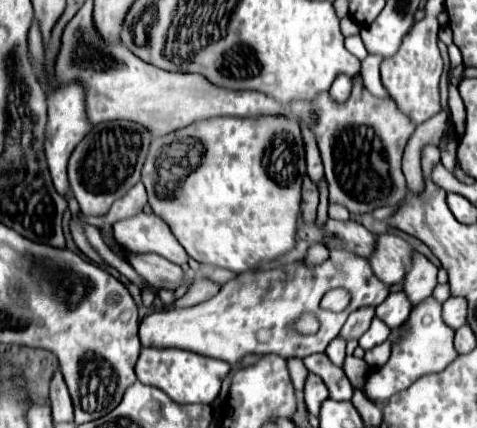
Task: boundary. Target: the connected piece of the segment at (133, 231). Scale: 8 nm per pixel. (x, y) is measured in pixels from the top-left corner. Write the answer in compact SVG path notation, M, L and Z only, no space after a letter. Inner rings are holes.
M143 211L129 220L114 224L114 238L130 252L156 252L174 264L186 264L188 254L170 234L162 218Z

